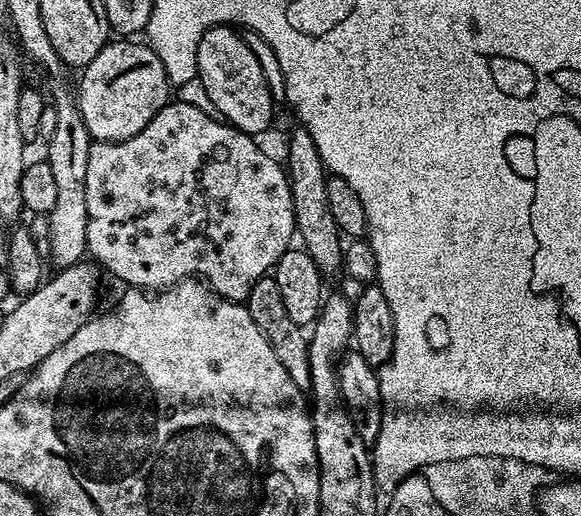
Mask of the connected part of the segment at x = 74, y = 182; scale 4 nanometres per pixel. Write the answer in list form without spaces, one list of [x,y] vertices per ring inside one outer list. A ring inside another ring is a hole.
[[[56,88],[50,92],[50,103],[56,107],[58,122],[54,134],[46,142],[46,159],[56,179],[58,195],[54,210],[46,213],[49,222],[50,264],[53,269],[69,268],[85,259],[86,242],[86,162],[90,159],[90,146],[93,139],[86,130],[86,122],[78,107],[77,97],[68,88]]]

